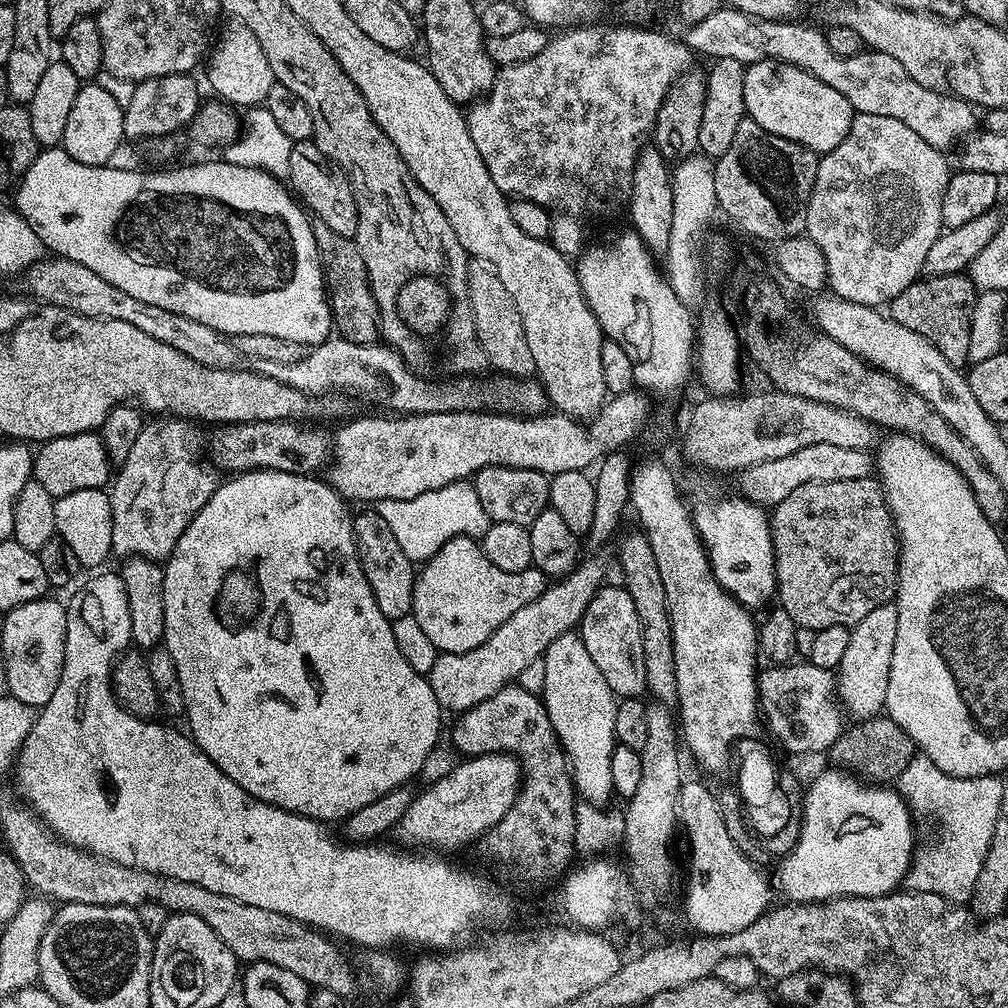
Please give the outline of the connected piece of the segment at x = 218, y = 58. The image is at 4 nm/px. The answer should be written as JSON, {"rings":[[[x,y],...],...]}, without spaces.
{"rings":[[[232,17],[221,25],[216,38],[217,42],[209,53],[206,65],[208,64],[208,82],[219,95],[217,97],[236,108],[261,105],[275,80],[273,70],[270,69],[270,62],[267,61],[258,38],[247,29],[241,19]]]}

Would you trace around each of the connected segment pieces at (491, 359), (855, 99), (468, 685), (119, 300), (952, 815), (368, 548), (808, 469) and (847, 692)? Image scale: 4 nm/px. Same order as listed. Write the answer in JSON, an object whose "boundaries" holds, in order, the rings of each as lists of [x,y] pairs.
{"boundaries":[[[[476,262],[468,269],[468,293],[470,306],[474,314],[476,337],[484,351],[485,361],[497,368],[497,373],[508,378],[528,378],[536,371],[530,346],[526,346],[526,334],[522,330],[522,314],[514,306],[514,298],[506,291],[506,286],[498,282],[492,269],[483,263]]],[[[722,6],[718,10],[714,10],[714,14],[710,14],[710,18],[702,18],[702,22],[687,25],[683,29],[685,32],[682,40],[692,49],[693,53],[700,55],[701,52],[702,55],[708,56],[707,58],[712,60],[735,58],[737,62],[742,62],[745,66],[763,60],[781,60],[790,66],[798,66],[810,74],[814,74],[814,78],[818,78],[818,82],[826,82],[826,86],[838,90],[838,94],[842,94],[842,98],[846,98],[846,102],[850,102],[853,113],[883,114],[885,118],[898,118],[898,122],[910,126],[910,130],[914,130],[914,134],[918,134],[918,138],[930,142],[930,146],[941,150],[948,150],[951,144],[959,145],[961,141],[977,131],[976,116],[972,113],[975,111],[973,105],[969,104],[967,100],[957,100],[956,97],[943,92],[926,90],[926,86],[918,86],[918,82],[914,82],[914,78],[910,78],[910,74],[906,74],[906,70],[902,70],[902,65],[895,58],[890,58],[890,54],[865,50],[850,58],[842,58],[830,50],[821,29],[818,30],[811,28],[808,24],[800,23],[804,22],[757,20],[756,17],[740,12],[737,8]]],[[[600,554],[592,555],[596,556],[590,557],[589,560],[581,559],[567,576],[557,579],[551,586],[545,588],[543,594],[534,598],[534,602],[526,602],[522,610],[510,614],[510,618],[506,618],[506,622],[502,622],[498,630],[494,630],[494,634],[490,634],[486,642],[482,642],[482,646],[474,646],[474,650],[465,652],[441,652],[437,655],[427,677],[430,690],[434,690],[434,698],[438,698],[441,709],[448,711],[449,708],[452,714],[459,714],[468,708],[478,706],[478,702],[493,696],[505,685],[520,678],[520,675],[527,670],[528,664],[534,663],[535,660],[537,663],[550,646],[550,642],[554,642],[554,638],[558,638],[564,632],[573,631],[579,625],[582,614],[586,614],[586,606],[590,606],[590,598],[594,598],[594,594],[598,594],[598,590],[605,587],[606,560],[603,560]]],[[[45,258],[23,273],[23,280],[28,287],[27,295],[42,304],[68,308],[79,316],[89,316],[95,320],[130,322],[130,326],[138,326],[142,334],[150,334],[150,338],[156,338],[158,342],[172,346],[174,350],[186,354],[186,358],[194,358],[194,362],[202,366],[231,369],[237,367],[237,349],[233,341],[223,332],[216,332],[210,326],[202,326],[202,322],[194,322],[194,318],[174,314],[162,306],[150,306],[150,302],[138,302],[138,298],[126,294],[126,290],[118,290],[118,286],[110,286],[106,278],[98,278],[94,270],[86,270],[86,266],[78,262],[63,258]]],[[[917,754],[910,766],[902,770],[898,791],[917,817],[929,816],[936,820],[936,837],[932,844],[915,849],[912,865],[904,875],[903,887],[914,892],[938,894],[952,904],[967,905],[978,882],[982,862],[986,862],[994,826],[998,823],[998,806],[1002,806],[1001,777],[958,778],[938,770],[928,756]]],[[[375,510],[357,511],[352,517],[352,533],[356,539],[358,558],[362,562],[362,574],[366,574],[366,582],[370,582],[378,610],[382,610],[384,617],[391,621],[411,616],[414,602],[412,585],[416,583],[414,561],[402,554],[402,546],[398,546],[390,526],[382,519],[382,514]]],[[[818,444],[805,446],[802,450],[794,450],[794,454],[786,454],[784,458],[774,458],[770,462],[758,462],[738,473],[740,480],[739,495],[761,506],[774,506],[782,502],[798,486],[806,486],[806,482],[834,482],[850,478],[866,478],[874,472],[874,460],[865,450],[850,450],[846,446],[828,446]]],[[[889,602],[870,610],[862,622],[851,625],[850,643],[842,657],[839,668],[835,669],[836,694],[838,703],[853,721],[868,720],[885,711],[886,690],[890,686],[890,662],[894,658],[894,638],[898,638],[898,610],[895,603]]]]}

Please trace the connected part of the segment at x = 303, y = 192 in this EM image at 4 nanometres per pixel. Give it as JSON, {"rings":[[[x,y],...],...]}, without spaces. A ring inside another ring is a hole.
{"rings":[[[298,140],[293,143],[286,180],[301,205],[315,219],[326,222],[334,234],[355,237],[358,230],[358,206],[352,193],[352,183],[330,158],[326,158],[326,154],[322,154],[322,150],[318,150],[315,142]]]}

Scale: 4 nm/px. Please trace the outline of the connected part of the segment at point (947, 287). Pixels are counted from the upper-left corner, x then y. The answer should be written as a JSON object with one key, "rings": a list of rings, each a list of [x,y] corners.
{"rings":[[[955,272],[945,276],[924,276],[916,280],[898,298],[887,305],[887,315],[894,322],[906,326],[906,330],[914,330],[914,334],[922,334],[950,362],[950,366],[963,369],[968,364],[970,354],[970,322],[974,314],[974,306],[978,289],[971,277]]]}

